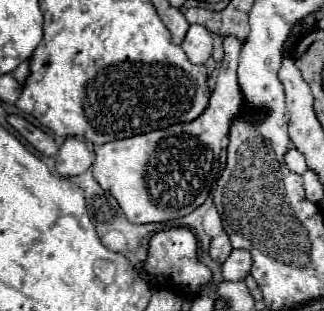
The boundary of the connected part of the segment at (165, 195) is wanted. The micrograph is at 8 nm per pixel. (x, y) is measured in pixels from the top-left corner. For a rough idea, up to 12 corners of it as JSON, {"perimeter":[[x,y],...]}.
{"perimeter":[[240,40],[186,124],[96,148],[94,178],[132,224],[170,222],[218,182],[246,108]]}

